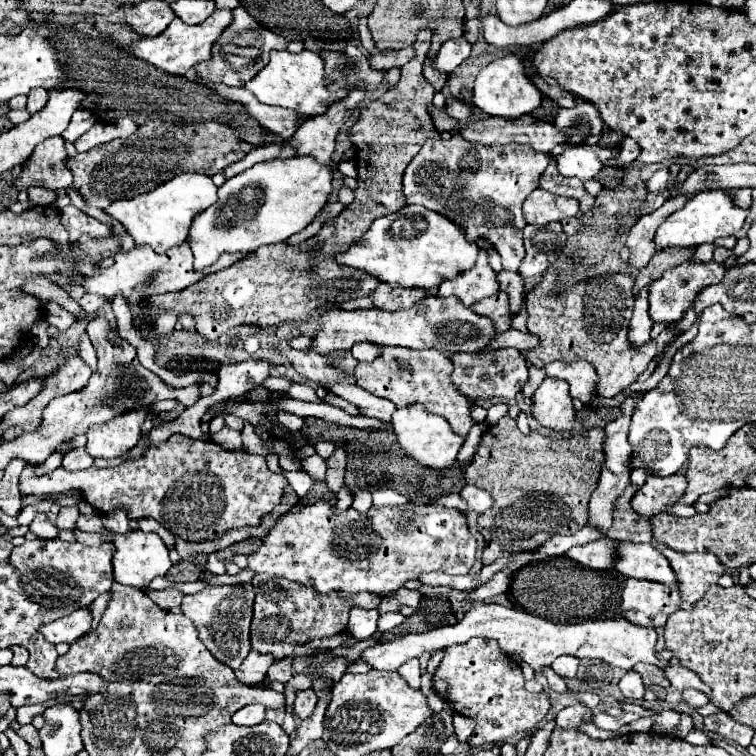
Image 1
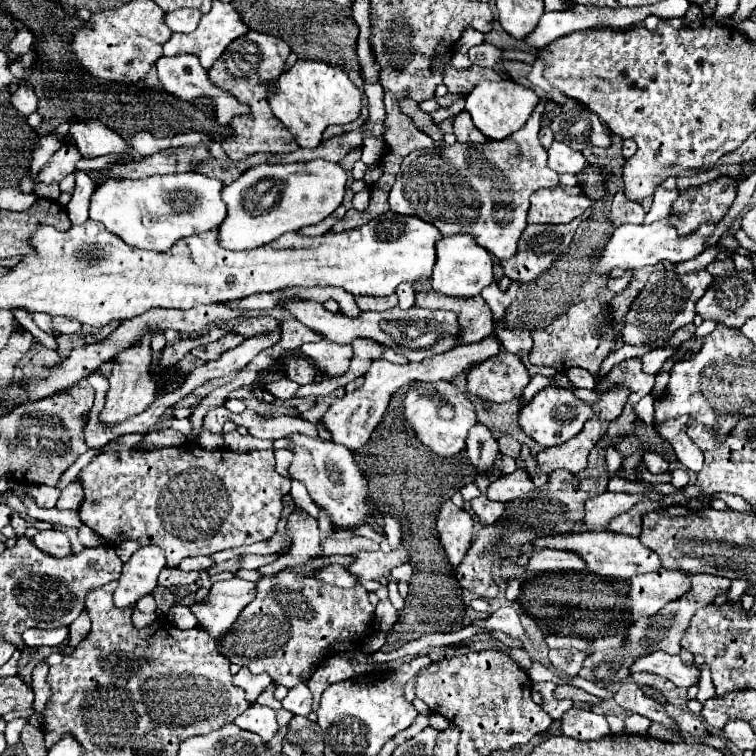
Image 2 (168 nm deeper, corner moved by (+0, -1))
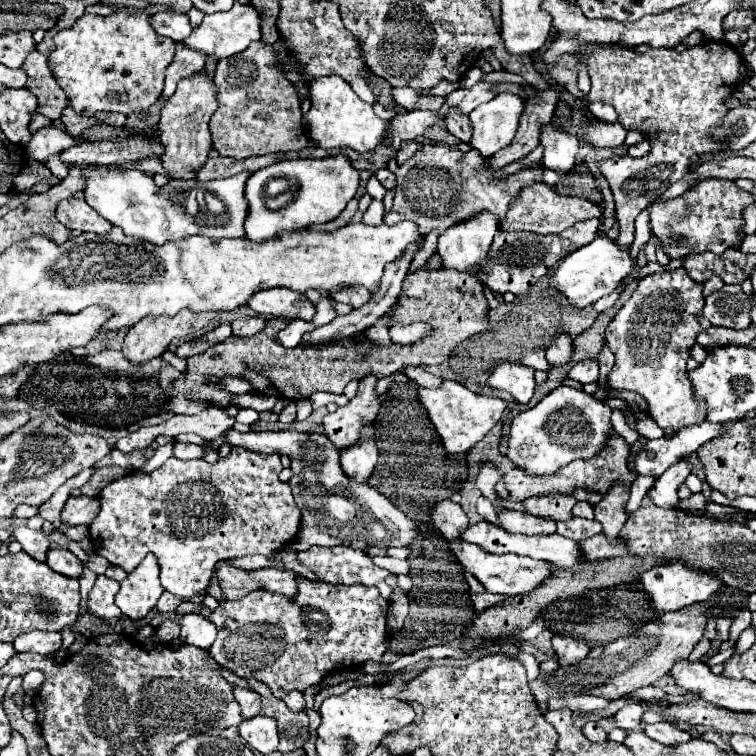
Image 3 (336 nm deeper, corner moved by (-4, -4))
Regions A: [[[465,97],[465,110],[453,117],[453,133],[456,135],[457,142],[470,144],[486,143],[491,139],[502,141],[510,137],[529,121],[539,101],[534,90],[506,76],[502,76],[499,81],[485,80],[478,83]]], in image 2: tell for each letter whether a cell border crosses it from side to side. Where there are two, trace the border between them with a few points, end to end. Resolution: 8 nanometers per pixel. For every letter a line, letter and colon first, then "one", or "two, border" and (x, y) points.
A: two, border (465, 109), (470, 115), (473, 124), (489, 139)

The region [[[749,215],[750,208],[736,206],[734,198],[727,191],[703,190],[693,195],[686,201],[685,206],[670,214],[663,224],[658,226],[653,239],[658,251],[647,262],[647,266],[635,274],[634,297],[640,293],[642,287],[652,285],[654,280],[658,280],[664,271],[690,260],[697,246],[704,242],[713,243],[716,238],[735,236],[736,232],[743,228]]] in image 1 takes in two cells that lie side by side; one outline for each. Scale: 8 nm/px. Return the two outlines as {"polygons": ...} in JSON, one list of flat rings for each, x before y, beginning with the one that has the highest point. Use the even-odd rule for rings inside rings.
{"polygons":[[[703,190,686,201,685,206,670,214,657,228,654,236,658,250,669,247,697,247,716,238,735,236,750,215,750,208,734,204,734,198,723,190]],[[669,247,658,250,647,262,647,266,635,274,634,297,640,293,642,287,652,285,654,280,658,280,664,271,690,260,695,252,696,247]]]}

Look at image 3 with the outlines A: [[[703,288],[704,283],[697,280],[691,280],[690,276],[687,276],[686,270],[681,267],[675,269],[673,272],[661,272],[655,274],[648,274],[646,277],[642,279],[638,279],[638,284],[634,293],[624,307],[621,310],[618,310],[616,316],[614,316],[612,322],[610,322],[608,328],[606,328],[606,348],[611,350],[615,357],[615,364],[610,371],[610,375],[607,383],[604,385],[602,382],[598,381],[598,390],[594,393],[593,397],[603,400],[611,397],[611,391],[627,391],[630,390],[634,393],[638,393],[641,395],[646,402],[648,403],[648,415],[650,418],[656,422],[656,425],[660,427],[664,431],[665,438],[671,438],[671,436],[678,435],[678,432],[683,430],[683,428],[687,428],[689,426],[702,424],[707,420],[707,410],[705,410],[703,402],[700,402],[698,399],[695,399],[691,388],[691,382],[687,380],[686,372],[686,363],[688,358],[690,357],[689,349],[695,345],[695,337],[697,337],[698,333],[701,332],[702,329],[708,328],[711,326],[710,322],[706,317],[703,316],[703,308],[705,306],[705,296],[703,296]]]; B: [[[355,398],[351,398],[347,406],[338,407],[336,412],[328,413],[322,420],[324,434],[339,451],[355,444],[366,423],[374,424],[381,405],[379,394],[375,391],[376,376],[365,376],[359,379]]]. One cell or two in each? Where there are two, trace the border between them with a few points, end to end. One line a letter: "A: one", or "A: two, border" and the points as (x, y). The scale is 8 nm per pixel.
A: one
B: one

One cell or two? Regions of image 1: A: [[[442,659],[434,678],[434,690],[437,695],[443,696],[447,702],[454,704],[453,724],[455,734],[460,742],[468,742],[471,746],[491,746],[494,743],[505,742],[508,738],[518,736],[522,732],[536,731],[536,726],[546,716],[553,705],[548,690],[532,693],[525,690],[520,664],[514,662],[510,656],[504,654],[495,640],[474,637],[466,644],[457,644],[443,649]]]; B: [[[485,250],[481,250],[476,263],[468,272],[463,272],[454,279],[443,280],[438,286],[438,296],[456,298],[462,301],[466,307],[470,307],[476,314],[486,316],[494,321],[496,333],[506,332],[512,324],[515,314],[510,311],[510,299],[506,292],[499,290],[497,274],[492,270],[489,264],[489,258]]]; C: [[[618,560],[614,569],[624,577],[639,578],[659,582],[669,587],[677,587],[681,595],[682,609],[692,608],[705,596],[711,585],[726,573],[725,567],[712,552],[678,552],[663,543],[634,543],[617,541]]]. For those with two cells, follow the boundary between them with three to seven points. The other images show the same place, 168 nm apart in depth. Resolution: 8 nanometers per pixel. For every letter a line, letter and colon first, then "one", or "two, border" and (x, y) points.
A: two, border (455, 713), (471, 717), (475, 722), (475, 727), (467, 740)
B: two, border (499, 290), (484, 298), (469, 306)
C: two, border (654, 543), (654, 546), (668, 560), (669, 566), (676, 577), (678, 587)

